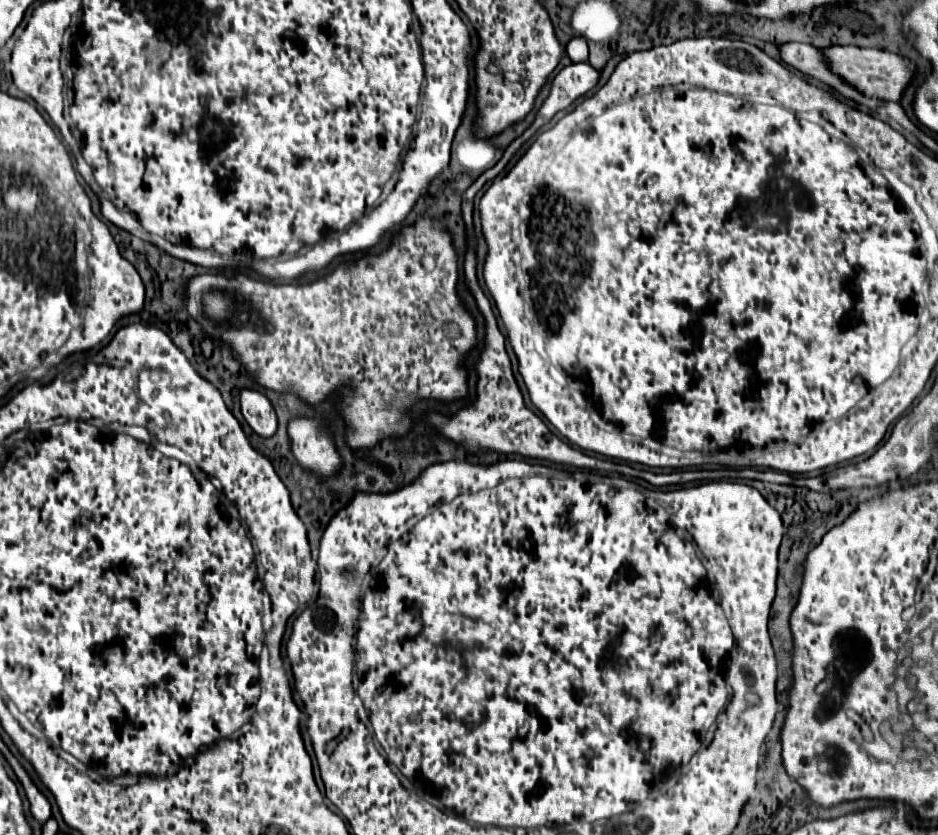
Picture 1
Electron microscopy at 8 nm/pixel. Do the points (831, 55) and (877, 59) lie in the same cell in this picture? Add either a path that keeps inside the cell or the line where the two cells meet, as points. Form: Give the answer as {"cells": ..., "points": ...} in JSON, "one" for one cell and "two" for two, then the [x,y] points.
{"cells":"one","points":[[854,58]]}

